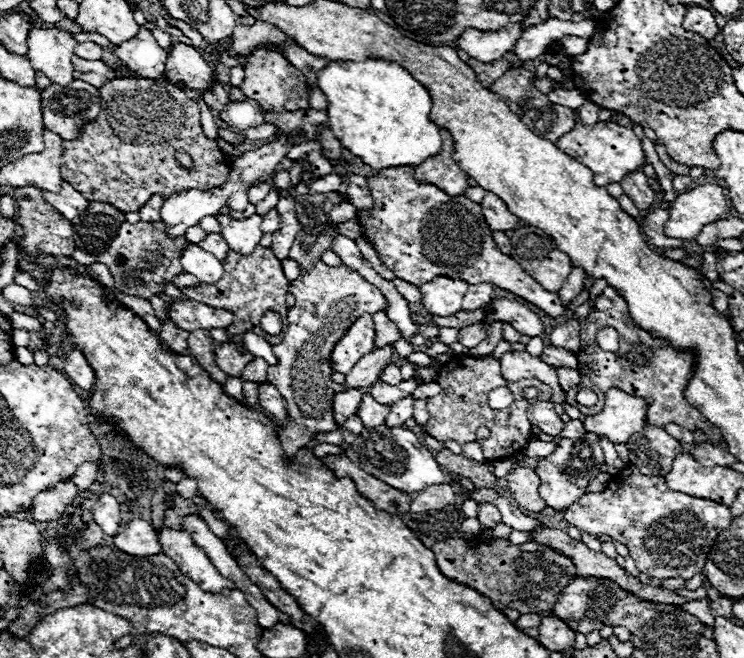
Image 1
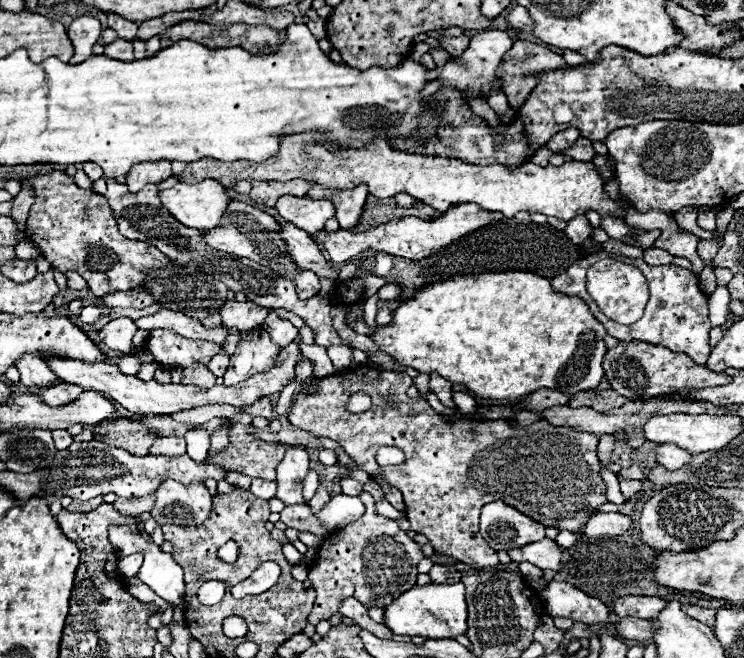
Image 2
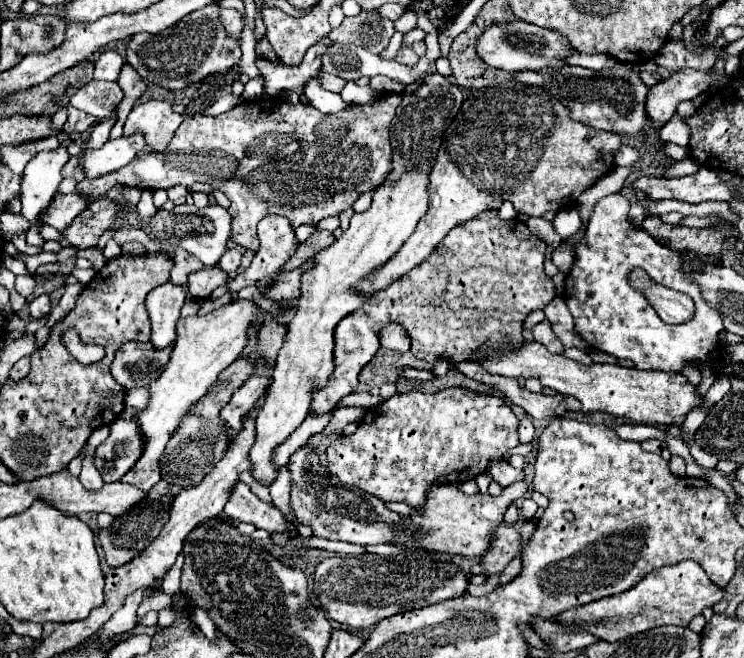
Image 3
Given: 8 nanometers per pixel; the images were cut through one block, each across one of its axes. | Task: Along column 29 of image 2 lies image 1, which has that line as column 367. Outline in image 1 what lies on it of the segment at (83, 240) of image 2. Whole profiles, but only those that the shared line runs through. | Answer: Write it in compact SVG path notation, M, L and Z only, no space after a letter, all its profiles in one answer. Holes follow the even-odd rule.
M412 166L380 170L376 176L368 178L368 188L374 198L372 216L358 210L358 220L384 266L394 270L400 280L416 286L432 280L434 276L460 278L468 284L490 282L532 302L552 318L564 314L566 306L560 302L556 292L544 290L516 260L498 250L482 216L480 204L468 200L466 196L452 198L436 186L416 182Z

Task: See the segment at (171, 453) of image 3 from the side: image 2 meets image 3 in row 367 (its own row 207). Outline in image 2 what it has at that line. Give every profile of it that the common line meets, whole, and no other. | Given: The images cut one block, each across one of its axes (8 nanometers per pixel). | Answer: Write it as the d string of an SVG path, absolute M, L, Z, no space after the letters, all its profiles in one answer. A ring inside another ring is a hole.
M232 200L228 206L228 214L224 214L224 226L220 226L220 230L206 230L204 240L216 250L222 250L222 252L228 252L228 254L234 254L240 258L250 258L252 262L258 262L262 266L270 266L272 272L286 276L288 280L292 280L296 284L296 292L302 300L316 296L320 290L318 276L308 270L300 270L292 262L292 256L288 254L286 242L282 240L280 224L276 222L276 218L258 208L252 208L244 202Z

